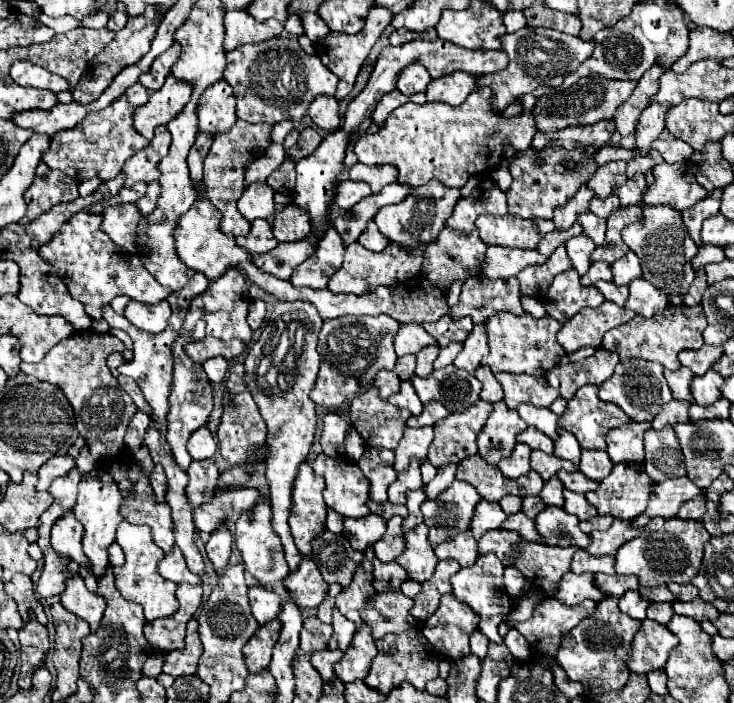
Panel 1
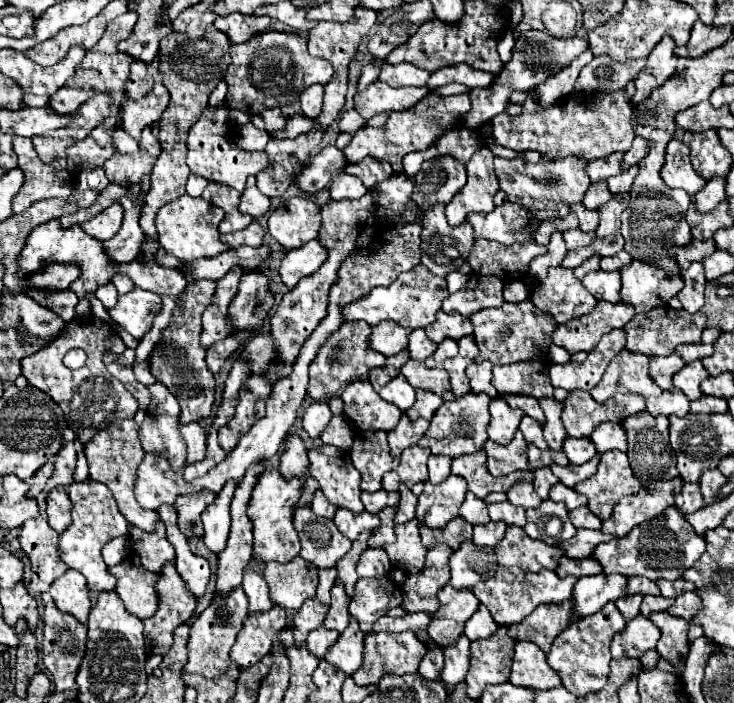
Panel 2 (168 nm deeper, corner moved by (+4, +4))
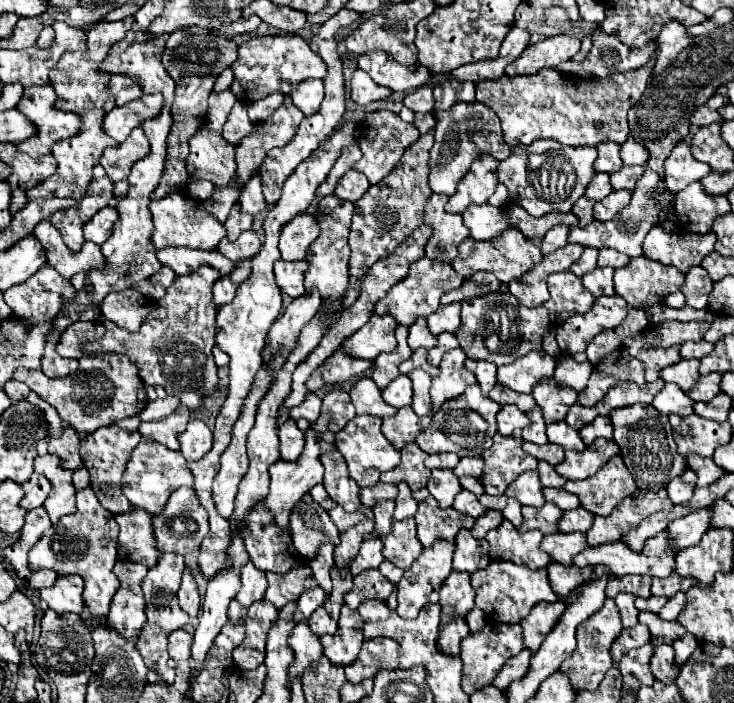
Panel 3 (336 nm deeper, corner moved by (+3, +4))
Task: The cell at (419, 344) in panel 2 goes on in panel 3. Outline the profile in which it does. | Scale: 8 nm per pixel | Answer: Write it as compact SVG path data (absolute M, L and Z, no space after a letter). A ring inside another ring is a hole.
M416 319L416 323L410 327L410 335L408 335L408 345L412 349L432 349L432 345L436 345L436 337L428 331L426 327L426 319Z

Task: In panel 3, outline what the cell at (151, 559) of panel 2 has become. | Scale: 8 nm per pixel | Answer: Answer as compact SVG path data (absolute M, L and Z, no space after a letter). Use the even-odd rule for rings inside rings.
M132 507L128 513L114 517L120 527L118 557L124 561L136 561L146 567L156 565L158 551L154 547L152 517L142 509Z

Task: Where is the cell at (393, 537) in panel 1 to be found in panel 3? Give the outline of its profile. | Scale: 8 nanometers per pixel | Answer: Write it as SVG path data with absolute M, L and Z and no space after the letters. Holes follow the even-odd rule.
M378 501L374 505L376 527L370 533L370 537L382 537L392 529L392 513L394 513L394 501Z

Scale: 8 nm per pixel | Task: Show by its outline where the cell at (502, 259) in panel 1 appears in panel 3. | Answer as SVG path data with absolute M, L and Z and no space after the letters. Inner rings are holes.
M508 229L508 233L500 233L500 237L492 239L492 241L474 241L474 239L466 239L460 243L458 247L458 257L456 261L452 261L452 269L462 277L470 277L478 271L488 271L494 273L502 283L508 283L510 279L518 279L522 277L526 271L530 271L534 265L538 265L542 261L542 237L524 237L518 229Z

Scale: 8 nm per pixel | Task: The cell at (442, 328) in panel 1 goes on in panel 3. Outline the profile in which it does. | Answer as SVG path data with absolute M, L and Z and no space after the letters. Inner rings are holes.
M460 303L440 305L440 309L428 317L428 327L434 335L440 335L444 331L454 333L460 327Z

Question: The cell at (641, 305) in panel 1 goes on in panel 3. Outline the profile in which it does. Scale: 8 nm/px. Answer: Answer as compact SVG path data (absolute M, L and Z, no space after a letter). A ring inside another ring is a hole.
M636 257L622 269L614 271L616 295L624 297L630 307L648 309L650 305L662 303L668 293L682 287L684 275L670 265Z

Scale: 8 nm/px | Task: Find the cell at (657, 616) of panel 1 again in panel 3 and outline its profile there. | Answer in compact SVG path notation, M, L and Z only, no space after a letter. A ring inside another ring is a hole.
M648 597L648 599L636 599L634 605L638 611L652 611L658 613L666 605L666 597Z

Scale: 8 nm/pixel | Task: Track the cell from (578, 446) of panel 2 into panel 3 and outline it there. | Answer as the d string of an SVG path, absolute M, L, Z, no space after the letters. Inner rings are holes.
M556 421L556 423L548 425L546 437L548 437L550 443L556 443L556 445L560 445L564 449L570 449L570 451L584 451L586 449L578 431L568 427L566 421Z

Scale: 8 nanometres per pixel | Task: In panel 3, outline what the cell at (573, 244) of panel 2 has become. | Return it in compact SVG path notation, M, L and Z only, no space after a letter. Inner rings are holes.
M646 169L642 179L636 183L636 189L632 193L632 201L628 207L624 207L612 221L592 221L592 225L588 225L584 229L582 227L570 227L570 239L568 241L584 245L584 247L596 247L596 249L610 247L610 249L622 251L628 257L640 257L642 255L642 241L644 241L648 229L652 225L656 225L660 207L666 207L668 203L674 201L674 195L666 187L660 185L660 179L662 179L660 173Z

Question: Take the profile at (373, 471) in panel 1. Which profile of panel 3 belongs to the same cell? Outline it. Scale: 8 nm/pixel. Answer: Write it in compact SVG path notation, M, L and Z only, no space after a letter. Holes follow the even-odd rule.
M360 415L352 419L342 431L336 433L334 437L334 447L344 455L348 461L350 477L360 485L360 487L370 487L380 481L380 475L384 471L390 471L394 465L400 463L400 451L392 449L392 443L382 435L380 431L382 419L372 417L372 415Z

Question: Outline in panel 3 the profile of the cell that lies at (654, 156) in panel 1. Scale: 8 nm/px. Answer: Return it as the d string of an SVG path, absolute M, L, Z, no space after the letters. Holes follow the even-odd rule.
M628 137L628 141L620 149L620 159L624 165L646 165L648 157L648 149L636 143L632 137Z

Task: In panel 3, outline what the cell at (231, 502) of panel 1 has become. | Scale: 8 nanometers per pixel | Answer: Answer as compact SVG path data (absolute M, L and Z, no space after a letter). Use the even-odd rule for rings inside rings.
M180 487L172 493L172 497L168 497L166 507L152 517L152 527L156 533L156 549L160 549L160 553L186 555L196 551L208 535L208 511L200 505L194 489Z

